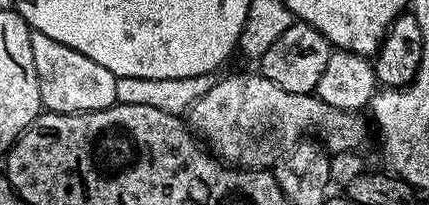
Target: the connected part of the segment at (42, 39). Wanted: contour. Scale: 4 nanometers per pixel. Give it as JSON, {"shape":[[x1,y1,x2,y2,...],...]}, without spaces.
{"shape":[[26,28,28,60,32,62,32,78,36,78,36,94,43,113,52,116,67,116,81,112,99,112,115,103,115,73,92,62,84,54,56,42,44,30]]}

